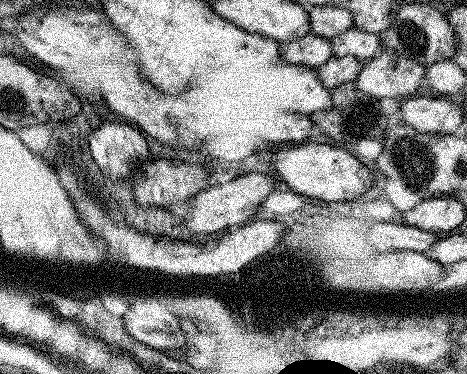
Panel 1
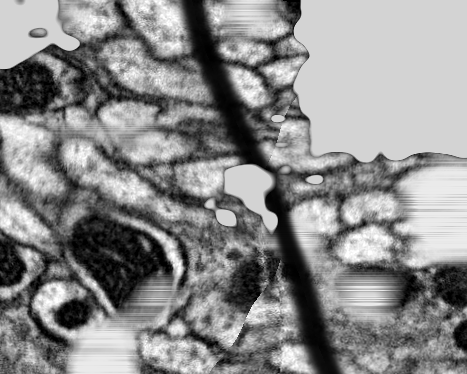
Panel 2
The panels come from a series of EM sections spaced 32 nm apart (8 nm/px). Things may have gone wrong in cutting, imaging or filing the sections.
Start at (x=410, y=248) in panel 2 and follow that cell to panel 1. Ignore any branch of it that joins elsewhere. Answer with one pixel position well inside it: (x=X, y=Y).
(x=463, y=273)

